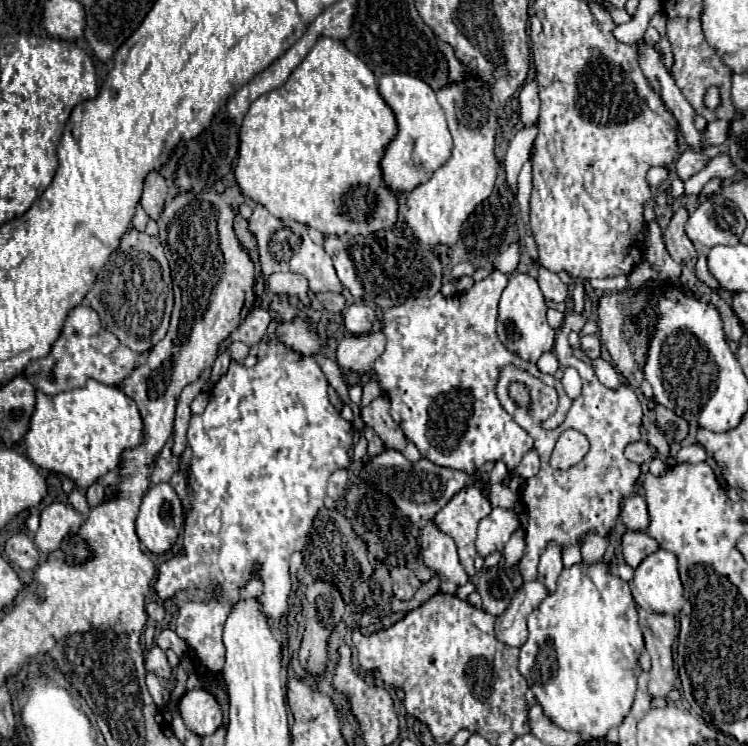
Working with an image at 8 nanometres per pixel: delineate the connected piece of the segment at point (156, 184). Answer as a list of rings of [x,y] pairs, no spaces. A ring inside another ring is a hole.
[[[150,171],[144,179],[144,193],[142,193],[142,207],[148,213],[150,219],[158,219],[164,207],[168,195],[168,185],[164,181],[164,177],[158,171]]]

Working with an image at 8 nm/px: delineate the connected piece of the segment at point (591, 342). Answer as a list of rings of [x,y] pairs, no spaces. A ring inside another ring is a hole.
[[[582,335],[580,345],[582,345],[582,351],[588,359],[598,359],[600,357],[600,339],[598,339],[598,335]]]

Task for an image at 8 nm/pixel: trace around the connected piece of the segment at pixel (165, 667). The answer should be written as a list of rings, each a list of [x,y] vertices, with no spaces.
[[[156,645],[148,651],[146,671],[154,671],[162,679],[172,679],[172,667],[170,667],[170,663],[166,659],[166,653],[162,649],[158,649]]]

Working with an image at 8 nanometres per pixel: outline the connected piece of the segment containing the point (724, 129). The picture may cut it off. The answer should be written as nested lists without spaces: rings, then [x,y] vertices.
[[[712,121],[708,123],[708,129],[702,133],[702,145],[722,145],[730,135],[730,123],[728,121]]]

